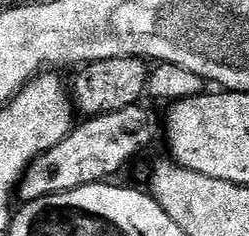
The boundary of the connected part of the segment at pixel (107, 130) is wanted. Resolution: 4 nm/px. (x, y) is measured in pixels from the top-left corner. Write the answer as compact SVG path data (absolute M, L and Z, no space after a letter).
M138 104L121 111L86 117L55 148L43 152L25 173L19 187L22 203L44 202L72 195L73 191L96 182L104 183L117 174L132 158L137 158L153 142L153 118Z

